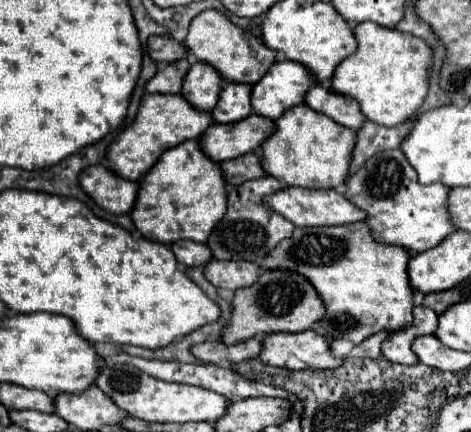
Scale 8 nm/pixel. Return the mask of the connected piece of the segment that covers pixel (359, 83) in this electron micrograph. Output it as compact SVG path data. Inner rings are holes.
M360 22L354 26L354 36L358 48L334 70L330 80L332 90L356 98L364 118L380 126L396 126L408 120L422 106L428 92L428 68L432 62L428 44L412 34L374 26L374 22Z

